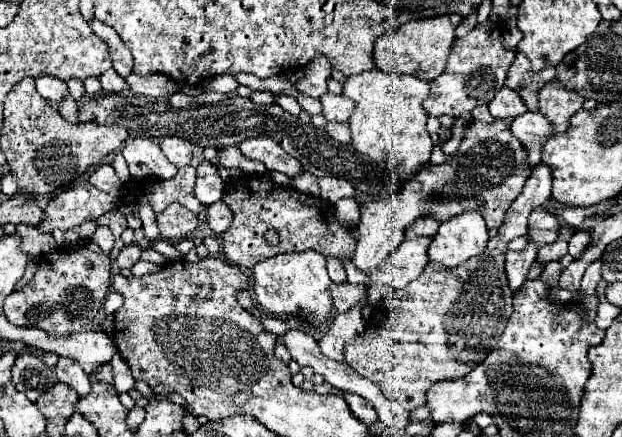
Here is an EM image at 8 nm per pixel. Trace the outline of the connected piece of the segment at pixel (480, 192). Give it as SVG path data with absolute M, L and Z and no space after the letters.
M471 121L463 133L459 151L447 157L443 165L429 165L425 171L415 175L395 199L363 203L361 223L357 227L359 237L351 263L359 267L359 271L375 271L375 267L379 267L379 263L383 263L383 259L387 259L387 255L405 239L403 229L419 215L433 215L439 221L447 221L453 215L475 209L483 215L489 229L501 227L507 209L517 199L523 183L527 181L527 173L527 151L511 135L507 123Z

